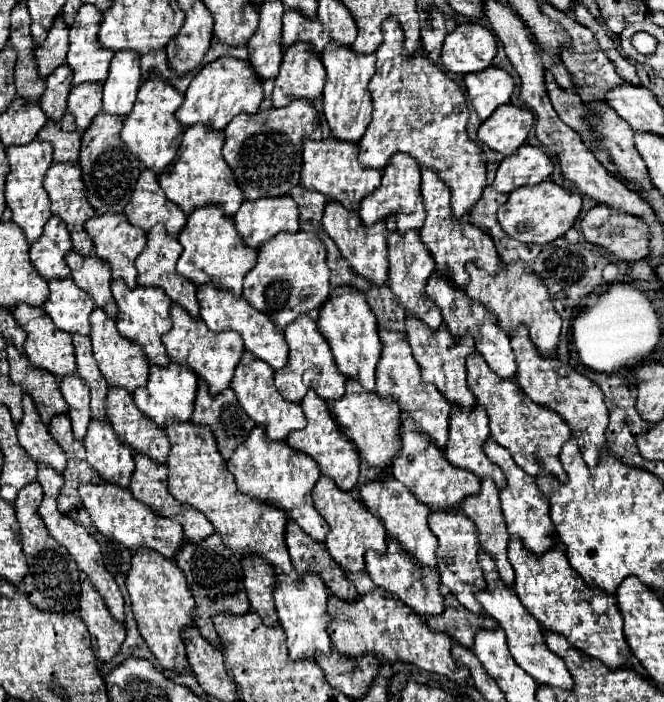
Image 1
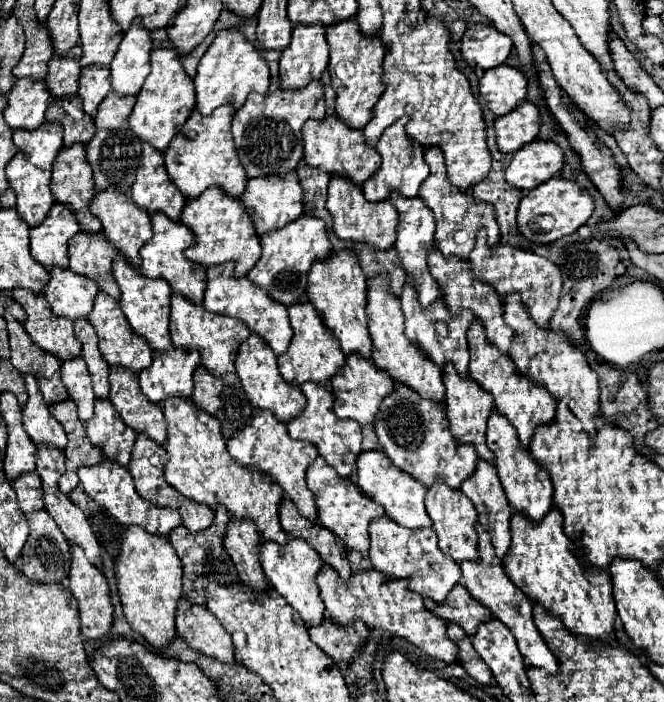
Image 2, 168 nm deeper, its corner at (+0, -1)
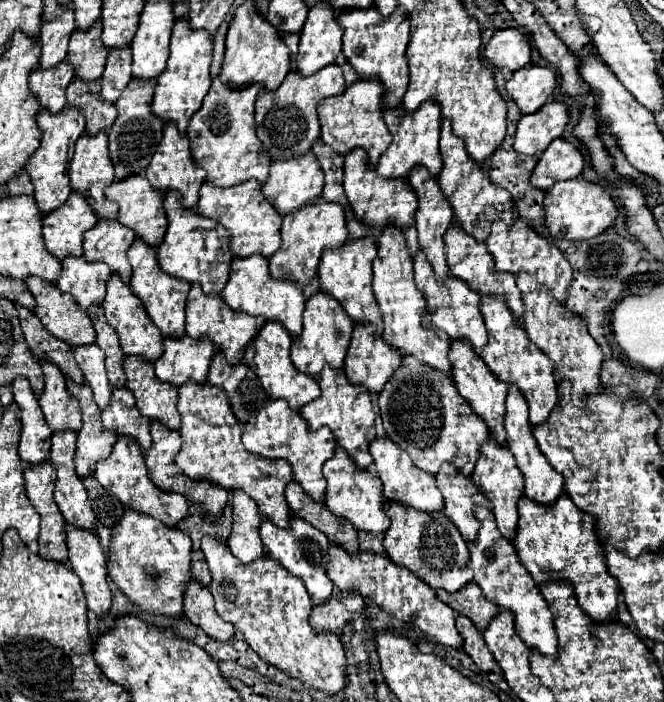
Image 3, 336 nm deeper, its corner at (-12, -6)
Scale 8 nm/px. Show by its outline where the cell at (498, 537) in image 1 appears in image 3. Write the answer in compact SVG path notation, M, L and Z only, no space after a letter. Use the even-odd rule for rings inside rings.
M492 434L484 442L484 446L480 446L480 458L476 462L472 480L480 486L480 490L484 492L484 496L492 502L492 506L494 506L492 512L496 516L498 530L508 540L512 540L514 534L516 534L516 522L518 522L518 508L516 508L516 504L518 504L520 496L524 494L524 476L518 470L512 452L504 444L496 444L496 440L492 440Z

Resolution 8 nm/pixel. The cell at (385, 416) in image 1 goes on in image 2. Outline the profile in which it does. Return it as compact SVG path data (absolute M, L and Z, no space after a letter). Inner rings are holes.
M348 355L346 365L338 371L336 379L332 379L332 395L334 395L334 413L340 419L354 419L362 427L374 425L376 415L380 411L380 403L394 391L394 381L384 375L384 371L376 371L374 363L360 359L358 355Z

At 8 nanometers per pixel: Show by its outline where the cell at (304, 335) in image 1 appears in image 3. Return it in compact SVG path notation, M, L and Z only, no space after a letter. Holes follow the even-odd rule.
M314 294L308 302L306 302L306 310L304 310L304 330L300 336L296 336L296 340L292 342L292 362L294 366L310 376L318 376L320 370L330 364L332 368L342 368L344 364L344 356L348 352L348 344L350 344L350 334L352 334L352 320L348 320L348 316L344 316L344 308L340 308L340 304L336 304L336 300L332 300L332 296L328 294Z

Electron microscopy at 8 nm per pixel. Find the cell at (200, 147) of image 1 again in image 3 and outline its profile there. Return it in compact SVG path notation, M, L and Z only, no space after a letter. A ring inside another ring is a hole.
M220 78L212 80L202 108L188 124L194 162L208 172L208 182L216 186L236 186L252 178L262 184L268 180L272 160L268 160L268 152L264 152L264 146L256 136L254 122L254 102L258 92L260 84L250 84L248 88L240 88L240 92L232 92Z

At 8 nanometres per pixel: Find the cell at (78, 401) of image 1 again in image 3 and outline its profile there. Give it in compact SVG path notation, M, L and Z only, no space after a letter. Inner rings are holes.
M82 344L74 348L74 354L76 354L76 362L84 372L86 382L92 386L98 408L106 408L110 404L112 386L108 384L108 376L104 368L104 352L96 344Z

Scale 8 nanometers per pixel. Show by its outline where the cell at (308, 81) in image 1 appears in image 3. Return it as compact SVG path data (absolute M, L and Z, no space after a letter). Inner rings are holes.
M310 8L300 36L300 52L296 66L300 74L310 76L320 68L336 62L342 50L342 28L332 8Z

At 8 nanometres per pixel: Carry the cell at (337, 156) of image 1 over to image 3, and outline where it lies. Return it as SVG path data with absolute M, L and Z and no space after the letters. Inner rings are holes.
M356 80L346 88L344 94L322 100L318 108L318 118L322 126L320 138L342 156L346 156L352 148L362 146L370 154L370 164L376 166L378 158L390 146L392 140L380 112L380 92L384 92L384 88L380 88L376 80Z

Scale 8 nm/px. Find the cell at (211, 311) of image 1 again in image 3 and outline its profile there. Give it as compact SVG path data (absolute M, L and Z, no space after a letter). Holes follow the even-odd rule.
M236 256L232 260L230 280L226 288L222 290L222 298L232 310L282 322L292 336L298 336L302 332L302 312L306 304L302 288L296 282L286 280L286 278L274 280L268 270L268 260L264 260L262 256L244 256L244 258Z

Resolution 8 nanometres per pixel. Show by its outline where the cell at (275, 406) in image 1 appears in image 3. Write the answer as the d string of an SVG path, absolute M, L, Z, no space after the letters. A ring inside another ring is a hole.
M268 320L264 324L264 328L260 330L260 334L256 336L256 340L248 346L244 364L248 364L250 368L256 370L256 374L270 398L284 398L292 410L300 410L302 406L306 406L308 402L312 402L320 396L320 386L318 386L318 380L312 380L312 376L304 376L302 372L296 372L296 366L292 364L292 360L288 356L290 344L292 344L292 336L288 336L288 332L284 332L284 326L276 324L276 320Z

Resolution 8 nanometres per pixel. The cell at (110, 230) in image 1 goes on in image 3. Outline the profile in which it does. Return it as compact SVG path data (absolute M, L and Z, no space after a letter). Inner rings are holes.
M132 176L132 180L112 182L106 188L106 196L110 200L118 202L120 224L132 228L136 232L136 236L142 238L150 246L158 246L162 242L162 238L166 234L166 226L168 226L168 218L164 212L164 194L156 192L156 188L152 188L152 184L148 184L148 180L144 180L144 176Z

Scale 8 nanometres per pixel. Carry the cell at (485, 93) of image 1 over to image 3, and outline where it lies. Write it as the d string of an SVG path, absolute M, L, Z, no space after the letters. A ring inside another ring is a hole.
M526 66L514 72L506 82L506 90L518 104L522 114L536 112L556 88L556 72L544 66Z

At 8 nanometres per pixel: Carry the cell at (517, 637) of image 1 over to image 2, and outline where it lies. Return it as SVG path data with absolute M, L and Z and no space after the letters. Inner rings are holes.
M478 525L476 527L478 531L478 555L482 559L482 563L470 563L470 561L464 561L460 567L462 567L462 579L464 579L464 587L470 591L470 595L480 601L484 607L488 607L492 611L492 615L496 619L500 619L510 631L512 635L516 637L516 643L518 643L518 649L524 657L524 663L528 667L540 667L544 671L548 671L550 675L556 675L560 663L556 659L556 655L550 651L550 647L546 647L546 641L542 639L542 635L538 633L536 625L534 625L534 619L532 619L532 603L530 599L508 579L506 571L504 571L504 565L502 561L496 557L494 553L494 547L490 543L490 535Z

